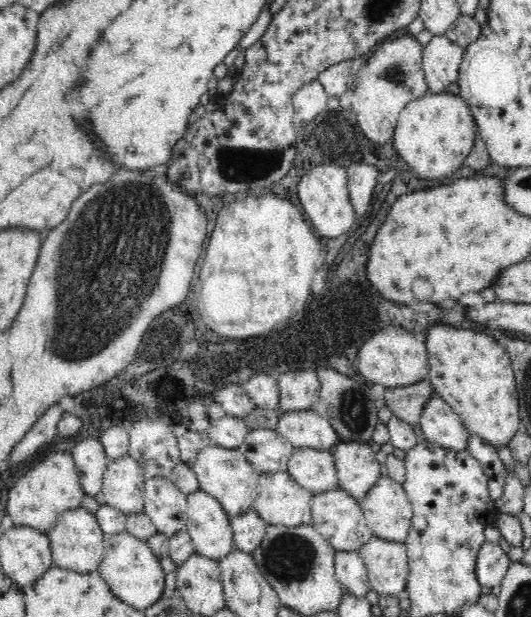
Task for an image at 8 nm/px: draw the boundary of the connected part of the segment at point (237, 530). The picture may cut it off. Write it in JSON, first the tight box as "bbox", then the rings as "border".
{"bbox":[229,510,269,553],"border":[[[254,510],[241,515],[230,515],[229,523],[233,530],[235,548],[247,553],[260,546],[269,526]]]}

